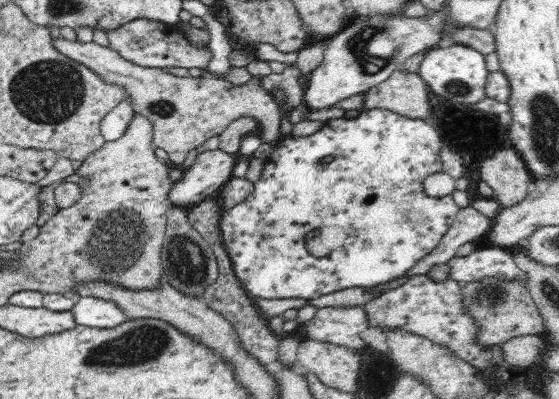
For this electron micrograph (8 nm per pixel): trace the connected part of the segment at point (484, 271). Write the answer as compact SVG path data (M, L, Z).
M483 248L465 257L455 256L447 261L451 266L451 280L462 285L493 277L503 282L521 282L523 288L531 288L527 272L517 266L509 250Z

